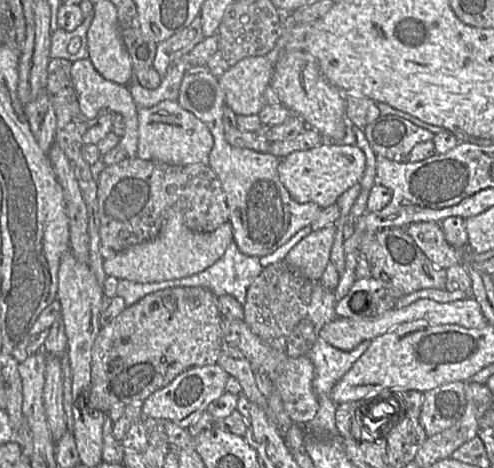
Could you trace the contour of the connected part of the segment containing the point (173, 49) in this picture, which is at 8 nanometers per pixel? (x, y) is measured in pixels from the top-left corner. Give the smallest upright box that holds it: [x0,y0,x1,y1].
[128,16,205,108]

